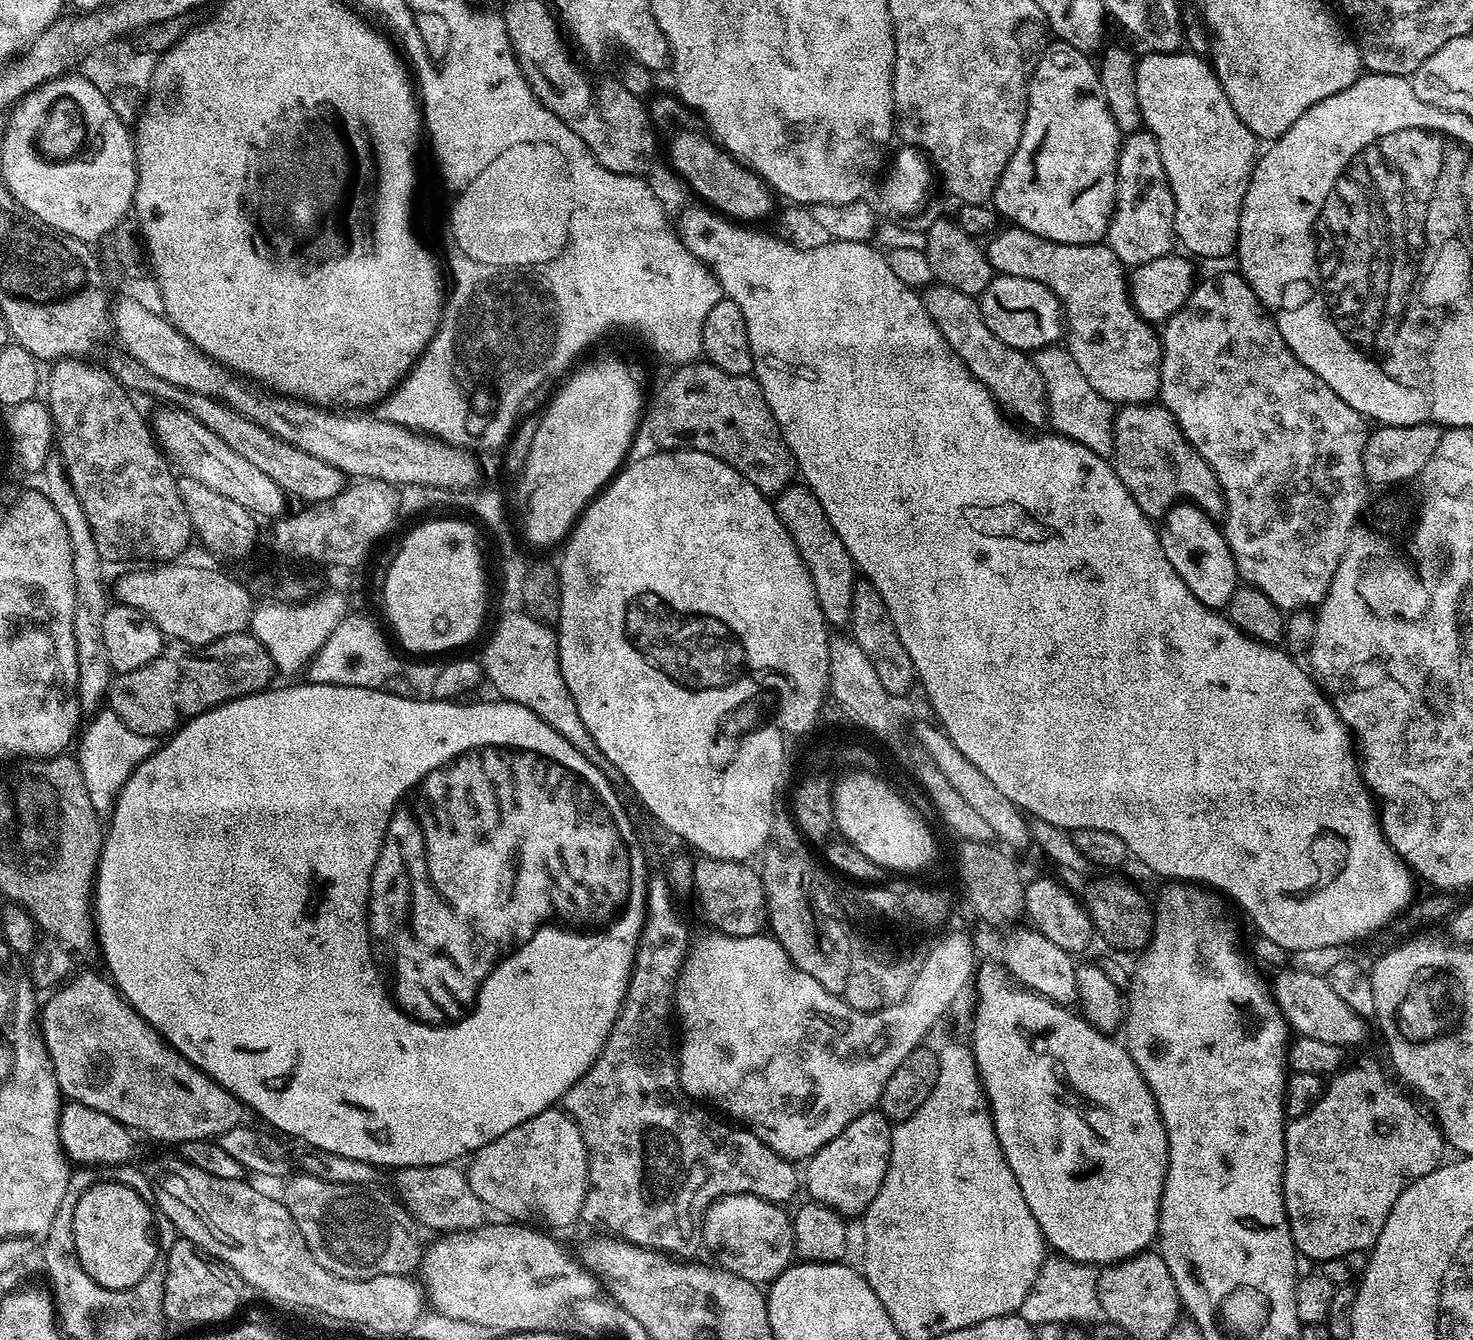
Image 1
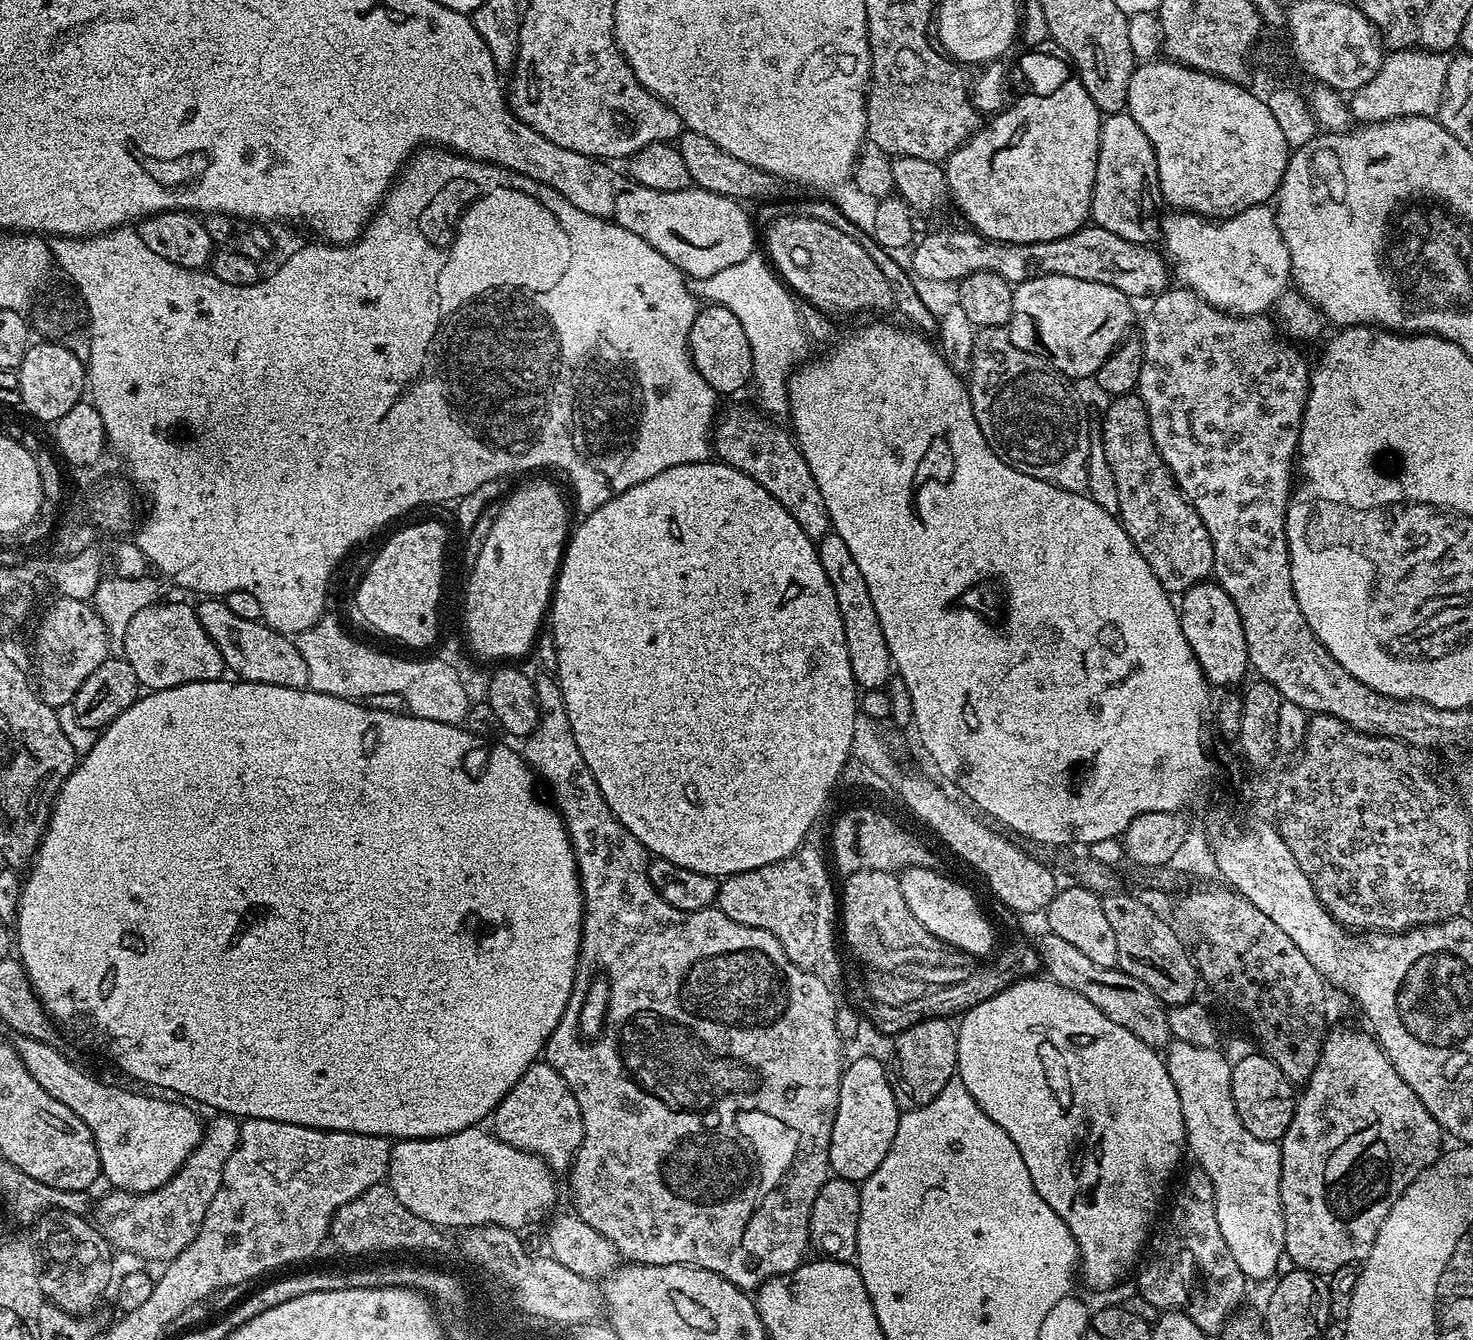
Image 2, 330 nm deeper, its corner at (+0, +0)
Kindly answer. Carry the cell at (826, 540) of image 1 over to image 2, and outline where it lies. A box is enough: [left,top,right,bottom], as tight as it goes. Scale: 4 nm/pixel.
[816,531,894,689]

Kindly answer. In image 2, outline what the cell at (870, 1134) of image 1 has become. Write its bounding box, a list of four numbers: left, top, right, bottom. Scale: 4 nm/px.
[828,1058,901,1182]

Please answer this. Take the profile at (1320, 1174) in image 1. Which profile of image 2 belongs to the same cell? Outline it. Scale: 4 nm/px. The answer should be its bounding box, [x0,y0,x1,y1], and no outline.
[1278,1028,1442,1274]

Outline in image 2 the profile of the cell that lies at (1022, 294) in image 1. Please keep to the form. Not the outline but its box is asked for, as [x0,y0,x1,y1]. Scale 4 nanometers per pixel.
[1006,274,1133,378]

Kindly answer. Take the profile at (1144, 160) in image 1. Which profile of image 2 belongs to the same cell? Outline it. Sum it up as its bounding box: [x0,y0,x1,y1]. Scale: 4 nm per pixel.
[1091,110,1160,245]

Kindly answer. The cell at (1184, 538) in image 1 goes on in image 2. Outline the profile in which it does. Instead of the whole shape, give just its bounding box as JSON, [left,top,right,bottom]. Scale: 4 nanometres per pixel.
[1178,579,1250,690]

